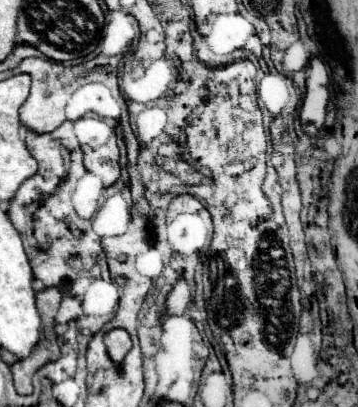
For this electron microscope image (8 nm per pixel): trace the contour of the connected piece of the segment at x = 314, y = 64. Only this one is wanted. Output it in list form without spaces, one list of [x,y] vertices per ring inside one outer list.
[[[312,55],[308,59],[308,79],[306,79],[306,97],[300,111],[302,123],[314,123],[316,127],[324,125],[326,103],[329,102],[330,75],[320,57]]]

